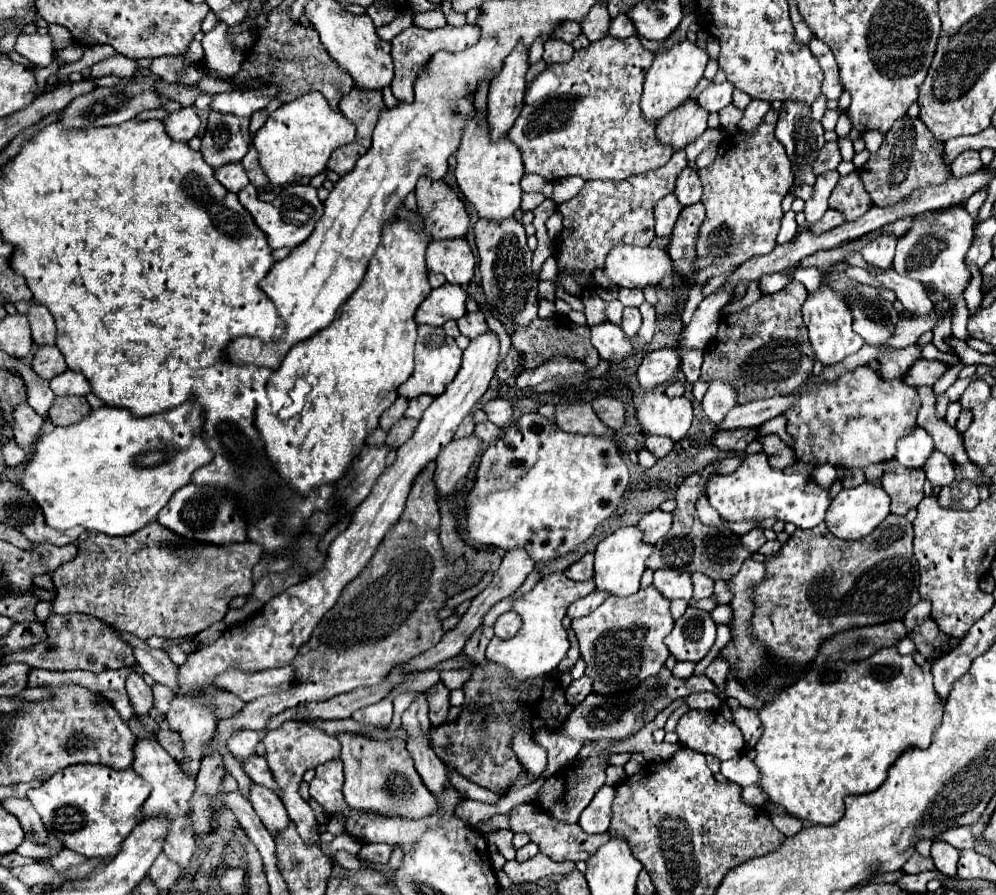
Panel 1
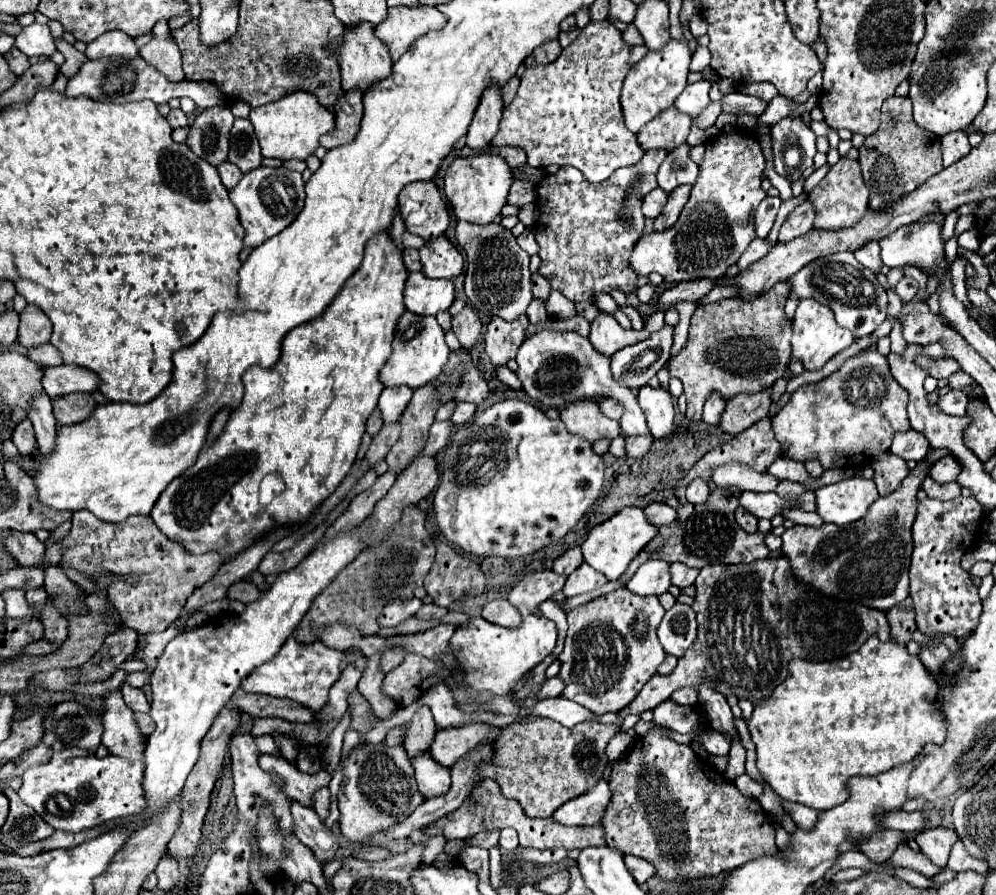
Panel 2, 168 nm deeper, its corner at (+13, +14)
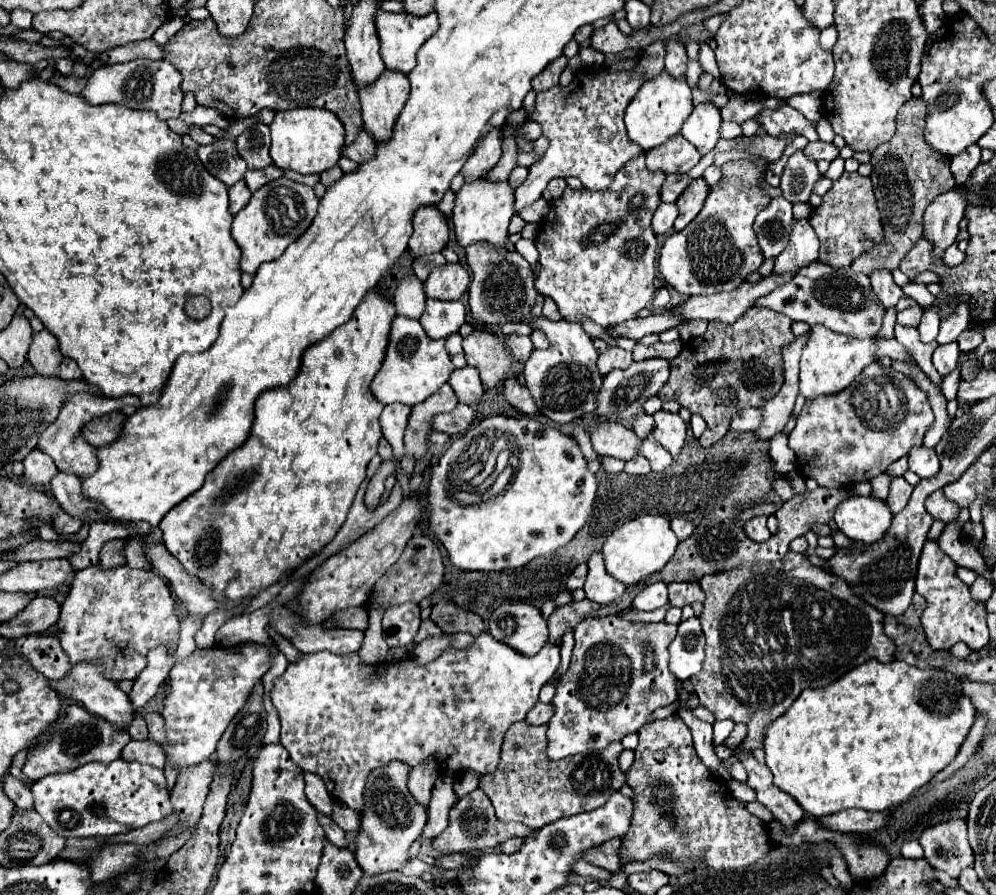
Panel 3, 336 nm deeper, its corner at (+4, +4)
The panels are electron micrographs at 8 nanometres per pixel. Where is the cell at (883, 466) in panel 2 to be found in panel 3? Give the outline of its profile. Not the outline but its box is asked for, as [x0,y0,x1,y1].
[887,477,913,515]

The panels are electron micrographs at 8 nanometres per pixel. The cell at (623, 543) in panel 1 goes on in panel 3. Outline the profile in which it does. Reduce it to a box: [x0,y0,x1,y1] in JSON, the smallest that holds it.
[603,515,679,585]

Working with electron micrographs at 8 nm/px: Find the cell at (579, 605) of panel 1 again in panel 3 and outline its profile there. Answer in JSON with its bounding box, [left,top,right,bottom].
[583,551,627,605]

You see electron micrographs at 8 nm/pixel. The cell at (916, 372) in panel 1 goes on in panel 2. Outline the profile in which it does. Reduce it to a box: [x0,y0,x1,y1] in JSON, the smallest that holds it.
[916,353,960,379]

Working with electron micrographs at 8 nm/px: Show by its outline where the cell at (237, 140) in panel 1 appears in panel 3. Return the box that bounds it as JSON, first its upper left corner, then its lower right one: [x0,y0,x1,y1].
[197,117,257,187]

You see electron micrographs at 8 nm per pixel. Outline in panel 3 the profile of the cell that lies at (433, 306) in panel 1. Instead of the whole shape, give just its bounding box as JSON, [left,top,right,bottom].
[419,299,465,339]

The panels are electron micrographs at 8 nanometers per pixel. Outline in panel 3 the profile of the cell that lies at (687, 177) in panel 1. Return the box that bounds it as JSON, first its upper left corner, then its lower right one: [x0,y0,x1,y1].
[661,175,691,203]

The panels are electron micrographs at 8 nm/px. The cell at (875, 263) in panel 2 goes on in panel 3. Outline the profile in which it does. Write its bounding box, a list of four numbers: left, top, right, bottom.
[871,271,903,309]

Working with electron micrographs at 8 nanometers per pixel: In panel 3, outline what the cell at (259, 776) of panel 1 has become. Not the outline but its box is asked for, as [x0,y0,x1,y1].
[319,815,349,849]

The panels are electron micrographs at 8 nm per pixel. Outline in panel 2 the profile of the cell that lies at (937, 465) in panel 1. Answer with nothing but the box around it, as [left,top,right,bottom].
[930,457,960,483]

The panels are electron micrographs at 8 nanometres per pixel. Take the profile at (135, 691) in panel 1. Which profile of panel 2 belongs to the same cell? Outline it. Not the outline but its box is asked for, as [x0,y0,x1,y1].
[120,681,150,713]

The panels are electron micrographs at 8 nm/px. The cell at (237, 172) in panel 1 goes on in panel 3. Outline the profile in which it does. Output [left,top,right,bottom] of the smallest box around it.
[229,181,251,215]

